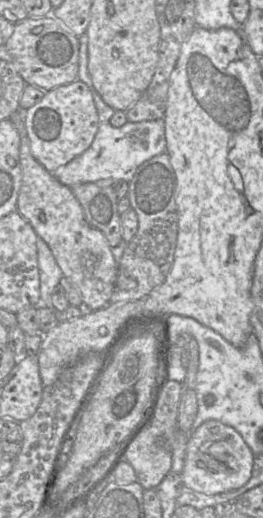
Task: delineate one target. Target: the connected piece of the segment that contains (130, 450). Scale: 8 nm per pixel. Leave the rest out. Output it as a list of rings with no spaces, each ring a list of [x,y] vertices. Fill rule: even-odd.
[[[150,423],[141,426],[124,446],[119,461],[129,463],[144,489],[153,489],[171,471],[172,457]]]

